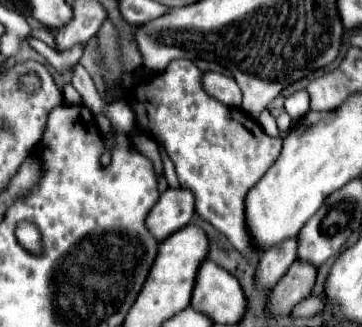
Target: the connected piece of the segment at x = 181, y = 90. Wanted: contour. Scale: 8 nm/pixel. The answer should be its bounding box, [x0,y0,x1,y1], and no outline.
[129,59,283,259]

